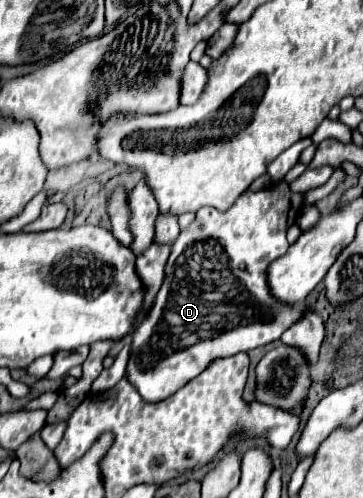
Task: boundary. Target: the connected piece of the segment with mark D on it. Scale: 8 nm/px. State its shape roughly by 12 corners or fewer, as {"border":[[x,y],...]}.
{"border":[[245,190],[171,246],[125,378],[169,398],[279,340],[273,298],[303,194]]}

